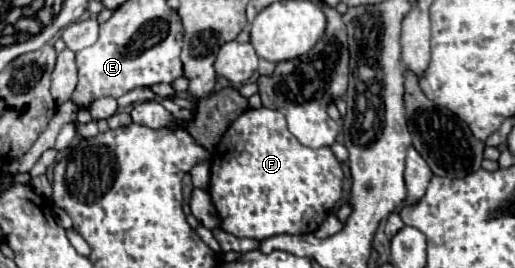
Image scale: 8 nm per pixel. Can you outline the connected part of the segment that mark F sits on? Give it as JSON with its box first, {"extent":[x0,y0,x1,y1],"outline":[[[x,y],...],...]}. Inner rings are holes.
{"extent":[209,109,343,239],"outline":[[[245,109],[225,131],[211,155],[211,183],[209,195],[221,217],[221,229],[235,237],[267,239],[271,235],[313,233],[329,215],[333,205],[341,199],[343,169],[329,147],[311,149],[301,145],[287,129],[283,113],[277,109]]]}

